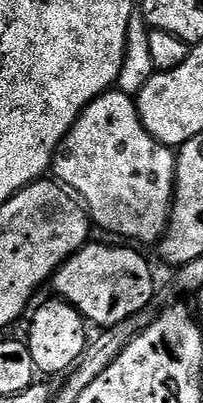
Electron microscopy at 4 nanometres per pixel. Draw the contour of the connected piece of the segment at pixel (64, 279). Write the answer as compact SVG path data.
M88 242L55 273L53 286L84 320L100 328L115 326L154 302L155 279L148 261L133 247Z

